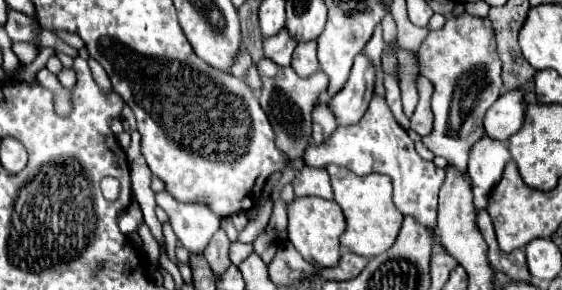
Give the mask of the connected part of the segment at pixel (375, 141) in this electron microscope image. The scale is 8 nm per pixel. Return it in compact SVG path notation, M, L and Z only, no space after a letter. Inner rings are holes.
M382 96L372 98L366 114L354 126L338 128L330 142L320 146L308 146L304 154L304 162L314 168L324 168L328 164L338 164L354 174L386 174L394 184L394 206L404 214L416 218L422 226L428 226L430 232L436 230L436 208L438 208L438 192L444 184L446 170L436 168L432 162L426 162L414 150L414 142L408 138L406 130L394 122L392 112Z

